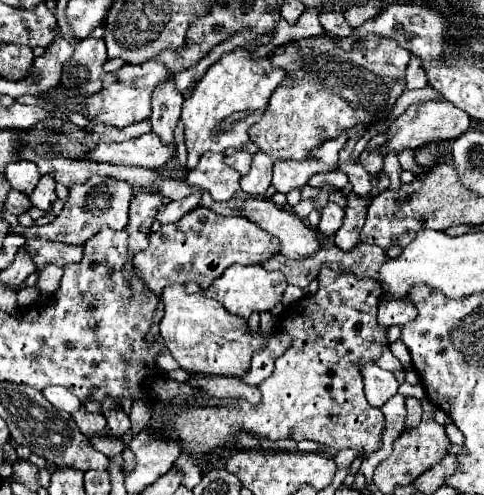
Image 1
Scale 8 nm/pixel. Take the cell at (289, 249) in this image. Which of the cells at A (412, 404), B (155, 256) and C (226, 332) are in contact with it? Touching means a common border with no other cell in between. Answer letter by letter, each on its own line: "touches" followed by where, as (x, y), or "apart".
A: apart
B: touches (264, 230)
C: apart

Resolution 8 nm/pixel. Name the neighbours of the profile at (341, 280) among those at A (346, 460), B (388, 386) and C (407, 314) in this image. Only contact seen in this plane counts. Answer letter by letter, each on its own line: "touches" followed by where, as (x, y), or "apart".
A: touches (350, 448)
B: touches (363, 386)
C: touches (377, 313)

